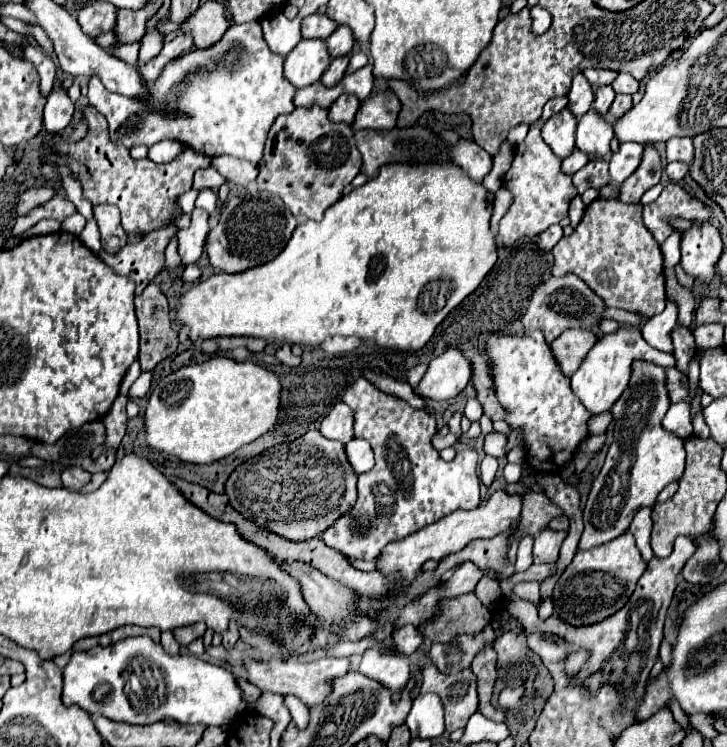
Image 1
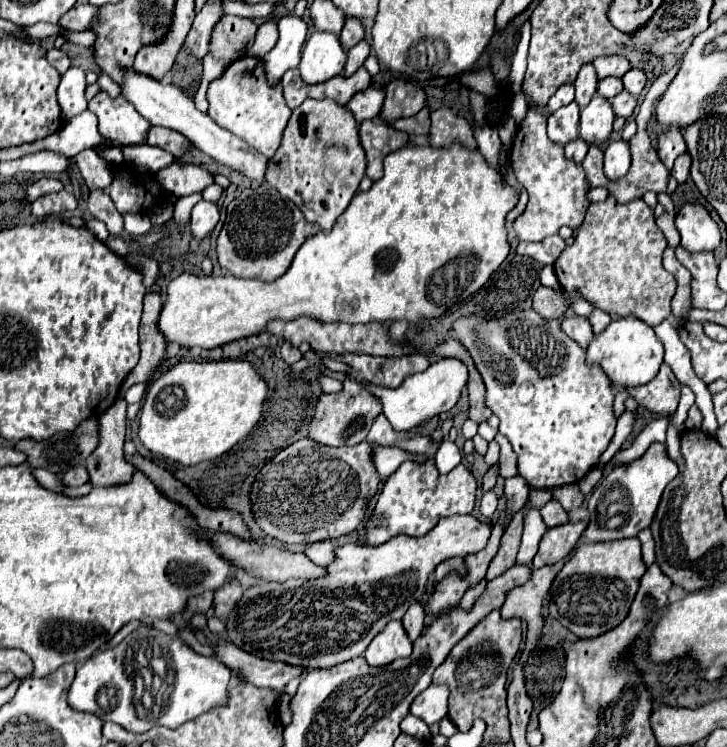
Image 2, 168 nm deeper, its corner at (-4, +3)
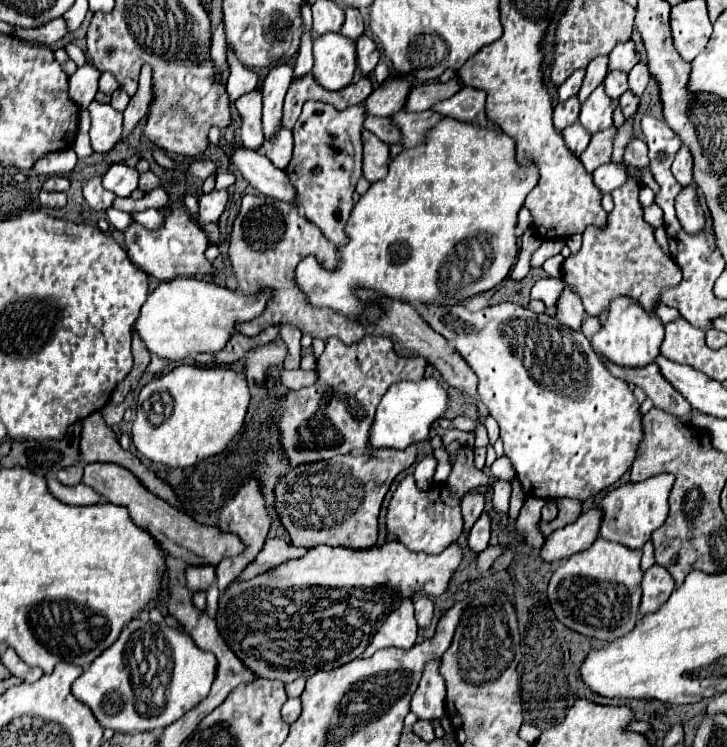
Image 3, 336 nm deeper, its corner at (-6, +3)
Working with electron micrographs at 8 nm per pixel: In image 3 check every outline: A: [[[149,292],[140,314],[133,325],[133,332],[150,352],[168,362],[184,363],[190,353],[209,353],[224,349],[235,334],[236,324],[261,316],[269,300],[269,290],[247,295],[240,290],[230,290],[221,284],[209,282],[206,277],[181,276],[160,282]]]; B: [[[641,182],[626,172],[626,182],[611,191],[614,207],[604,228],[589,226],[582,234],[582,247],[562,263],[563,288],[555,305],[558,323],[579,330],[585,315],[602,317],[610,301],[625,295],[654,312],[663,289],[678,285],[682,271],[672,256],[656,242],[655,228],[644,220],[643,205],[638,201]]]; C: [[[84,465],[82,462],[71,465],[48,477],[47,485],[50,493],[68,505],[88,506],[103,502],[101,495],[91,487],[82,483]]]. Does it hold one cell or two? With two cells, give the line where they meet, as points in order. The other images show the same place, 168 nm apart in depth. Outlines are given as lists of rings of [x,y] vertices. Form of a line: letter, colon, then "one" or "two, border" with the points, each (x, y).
A: one
B: two, border (563, 284), (566, 283), (577, 294), (585, 314)
C: two, border (54, 477), (67, 485), (81, 482)

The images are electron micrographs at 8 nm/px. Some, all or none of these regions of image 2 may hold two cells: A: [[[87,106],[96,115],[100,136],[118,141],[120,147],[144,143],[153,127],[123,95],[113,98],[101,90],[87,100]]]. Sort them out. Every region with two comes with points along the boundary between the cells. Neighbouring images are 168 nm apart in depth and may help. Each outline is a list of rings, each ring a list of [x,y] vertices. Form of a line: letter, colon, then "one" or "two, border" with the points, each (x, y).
A: one

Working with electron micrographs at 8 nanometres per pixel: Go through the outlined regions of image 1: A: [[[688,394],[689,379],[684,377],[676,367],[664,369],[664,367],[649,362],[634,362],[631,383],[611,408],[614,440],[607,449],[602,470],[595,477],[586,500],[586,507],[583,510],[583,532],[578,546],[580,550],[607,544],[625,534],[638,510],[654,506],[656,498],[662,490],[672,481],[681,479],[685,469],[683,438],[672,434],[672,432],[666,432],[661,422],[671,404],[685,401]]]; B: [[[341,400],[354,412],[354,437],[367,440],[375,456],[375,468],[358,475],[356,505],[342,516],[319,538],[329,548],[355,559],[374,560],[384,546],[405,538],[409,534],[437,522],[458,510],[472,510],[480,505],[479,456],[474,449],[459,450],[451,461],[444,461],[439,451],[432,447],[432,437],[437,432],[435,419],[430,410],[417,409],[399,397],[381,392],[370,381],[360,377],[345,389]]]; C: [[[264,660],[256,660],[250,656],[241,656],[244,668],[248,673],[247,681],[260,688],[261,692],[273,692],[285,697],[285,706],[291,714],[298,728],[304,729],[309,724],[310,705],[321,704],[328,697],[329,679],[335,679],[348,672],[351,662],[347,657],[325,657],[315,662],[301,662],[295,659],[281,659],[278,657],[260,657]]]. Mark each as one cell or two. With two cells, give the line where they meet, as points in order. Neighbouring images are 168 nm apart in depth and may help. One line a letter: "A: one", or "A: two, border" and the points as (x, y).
A: two, border (665, 369), (664, 386), (667, 389), (667, 398), (671, 403)
B: one
C: two, border (285, 697), (288, 694), (295, 695), (307, 707)

